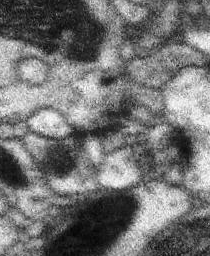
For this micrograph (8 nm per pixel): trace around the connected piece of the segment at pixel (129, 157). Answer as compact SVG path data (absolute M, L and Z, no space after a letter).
M130 145L107 152L96 172L100 188L109 191L124 192L142 180L141 164L136 162Z

